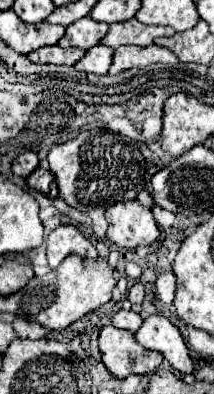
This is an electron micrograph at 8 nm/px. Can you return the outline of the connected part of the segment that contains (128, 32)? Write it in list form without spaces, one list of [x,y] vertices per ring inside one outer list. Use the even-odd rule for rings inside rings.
[[[128,19],[122,23],[112,23],[108,33],[104,35],[102,43],[116,49],[120,45],[138,45],[138,47],[148,47],[152,45],[152,39],[158,35],[174,35],[172,27],[154,27],[154,25],[144,25],[138,19]]]

